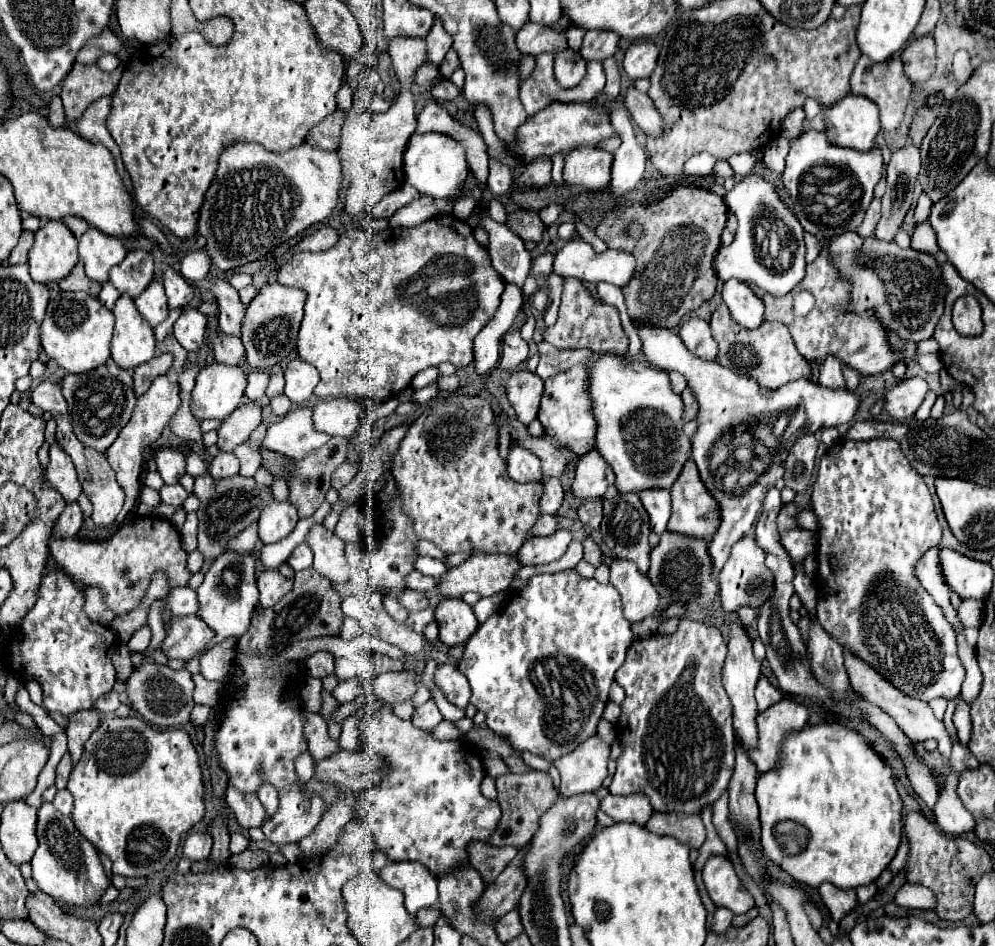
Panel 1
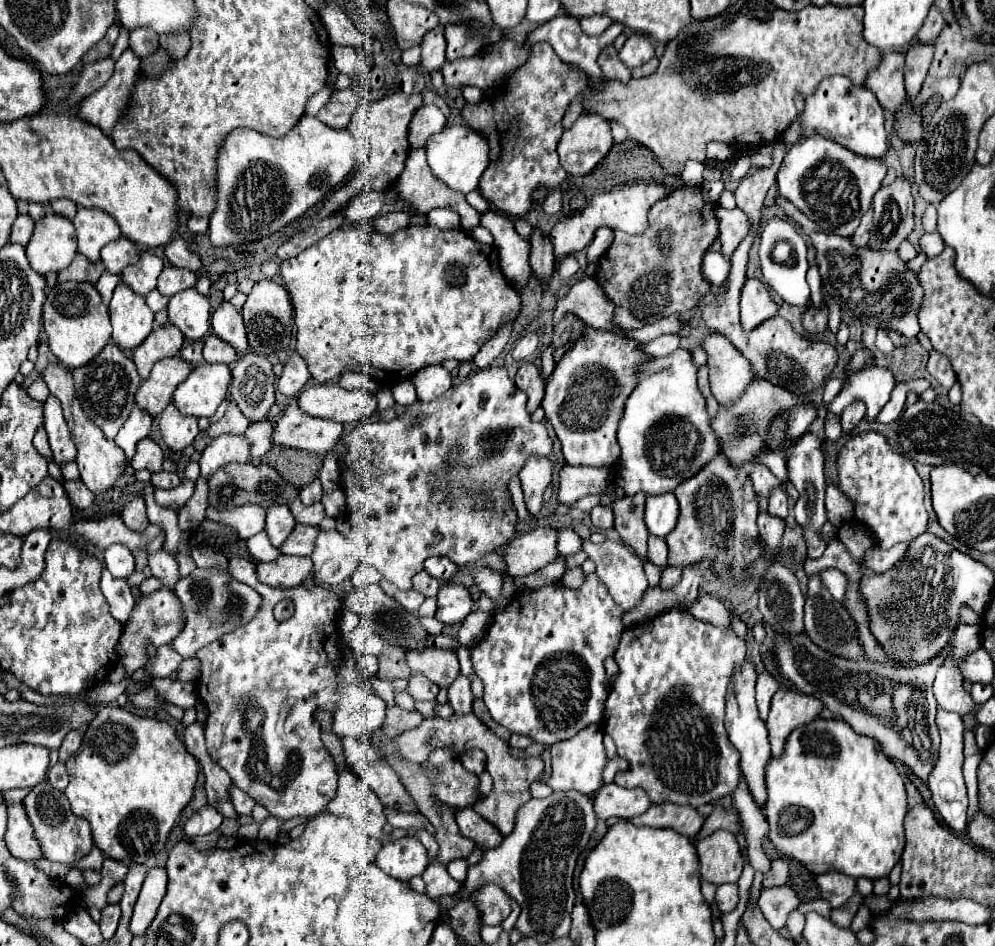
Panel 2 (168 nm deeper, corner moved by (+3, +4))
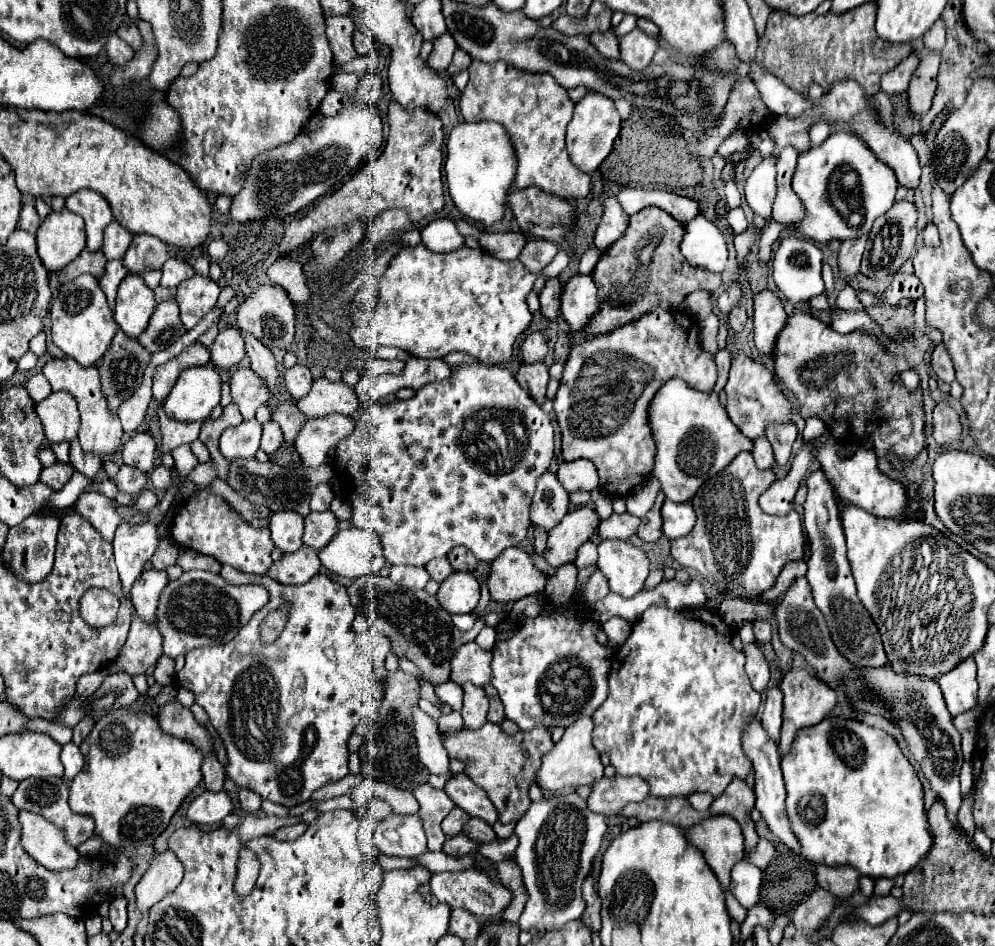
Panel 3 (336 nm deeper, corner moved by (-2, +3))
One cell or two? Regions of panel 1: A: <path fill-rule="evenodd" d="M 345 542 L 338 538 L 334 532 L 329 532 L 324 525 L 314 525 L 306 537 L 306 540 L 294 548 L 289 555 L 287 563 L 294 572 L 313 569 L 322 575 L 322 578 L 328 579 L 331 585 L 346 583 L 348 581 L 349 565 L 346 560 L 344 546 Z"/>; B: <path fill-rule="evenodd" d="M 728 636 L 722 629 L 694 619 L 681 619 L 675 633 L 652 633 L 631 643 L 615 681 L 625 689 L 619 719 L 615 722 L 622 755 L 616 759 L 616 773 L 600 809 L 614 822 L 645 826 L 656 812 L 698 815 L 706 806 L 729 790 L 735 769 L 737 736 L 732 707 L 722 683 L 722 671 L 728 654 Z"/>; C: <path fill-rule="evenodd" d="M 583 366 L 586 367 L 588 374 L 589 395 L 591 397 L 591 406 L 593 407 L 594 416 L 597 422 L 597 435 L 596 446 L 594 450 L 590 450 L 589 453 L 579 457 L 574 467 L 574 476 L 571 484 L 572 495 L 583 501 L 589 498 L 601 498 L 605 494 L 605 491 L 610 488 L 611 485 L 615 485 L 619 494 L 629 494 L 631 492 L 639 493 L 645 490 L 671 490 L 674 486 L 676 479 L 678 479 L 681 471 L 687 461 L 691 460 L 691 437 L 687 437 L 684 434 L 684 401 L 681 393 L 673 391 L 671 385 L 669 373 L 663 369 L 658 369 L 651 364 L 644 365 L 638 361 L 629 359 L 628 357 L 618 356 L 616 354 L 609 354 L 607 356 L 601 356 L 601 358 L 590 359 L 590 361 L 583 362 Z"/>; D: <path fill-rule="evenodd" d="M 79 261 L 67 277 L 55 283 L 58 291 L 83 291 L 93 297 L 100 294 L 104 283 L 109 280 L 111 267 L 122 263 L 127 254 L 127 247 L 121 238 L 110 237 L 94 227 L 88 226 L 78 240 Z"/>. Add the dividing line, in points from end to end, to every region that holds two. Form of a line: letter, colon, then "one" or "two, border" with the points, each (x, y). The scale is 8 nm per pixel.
A: two, border (306, 540), (305, 542), (312, 552), (312, 568)
B: two, border (609, 792), (613, 794), (641, 792), (649, 799), (654, 810)
C: two, border (594, 448), (612, 468), (615, 484)
D: two, border (79, 260), (83, 262), (85, 274), (91, 280), (102, 284)

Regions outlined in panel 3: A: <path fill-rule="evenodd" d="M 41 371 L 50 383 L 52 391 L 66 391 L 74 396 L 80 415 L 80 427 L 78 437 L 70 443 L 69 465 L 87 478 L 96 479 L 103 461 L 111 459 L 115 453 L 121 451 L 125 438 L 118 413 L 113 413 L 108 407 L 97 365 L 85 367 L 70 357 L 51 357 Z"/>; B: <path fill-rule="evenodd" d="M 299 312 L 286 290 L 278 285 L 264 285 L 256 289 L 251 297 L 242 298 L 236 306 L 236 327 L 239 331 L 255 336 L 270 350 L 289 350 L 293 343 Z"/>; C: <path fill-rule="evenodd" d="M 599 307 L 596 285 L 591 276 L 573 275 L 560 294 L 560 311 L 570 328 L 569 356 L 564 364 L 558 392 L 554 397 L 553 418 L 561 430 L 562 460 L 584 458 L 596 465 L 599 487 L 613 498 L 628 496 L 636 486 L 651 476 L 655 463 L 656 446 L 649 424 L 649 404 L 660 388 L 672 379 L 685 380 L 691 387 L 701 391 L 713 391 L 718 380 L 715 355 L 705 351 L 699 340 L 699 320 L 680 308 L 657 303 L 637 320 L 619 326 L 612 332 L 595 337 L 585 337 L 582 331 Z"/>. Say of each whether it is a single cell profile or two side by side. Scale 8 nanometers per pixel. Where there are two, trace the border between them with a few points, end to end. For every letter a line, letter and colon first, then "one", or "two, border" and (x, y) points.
A: two, border (78, 437), (79, 444), (84, 451), (95, 452), (103, 460)
B: one
C: one

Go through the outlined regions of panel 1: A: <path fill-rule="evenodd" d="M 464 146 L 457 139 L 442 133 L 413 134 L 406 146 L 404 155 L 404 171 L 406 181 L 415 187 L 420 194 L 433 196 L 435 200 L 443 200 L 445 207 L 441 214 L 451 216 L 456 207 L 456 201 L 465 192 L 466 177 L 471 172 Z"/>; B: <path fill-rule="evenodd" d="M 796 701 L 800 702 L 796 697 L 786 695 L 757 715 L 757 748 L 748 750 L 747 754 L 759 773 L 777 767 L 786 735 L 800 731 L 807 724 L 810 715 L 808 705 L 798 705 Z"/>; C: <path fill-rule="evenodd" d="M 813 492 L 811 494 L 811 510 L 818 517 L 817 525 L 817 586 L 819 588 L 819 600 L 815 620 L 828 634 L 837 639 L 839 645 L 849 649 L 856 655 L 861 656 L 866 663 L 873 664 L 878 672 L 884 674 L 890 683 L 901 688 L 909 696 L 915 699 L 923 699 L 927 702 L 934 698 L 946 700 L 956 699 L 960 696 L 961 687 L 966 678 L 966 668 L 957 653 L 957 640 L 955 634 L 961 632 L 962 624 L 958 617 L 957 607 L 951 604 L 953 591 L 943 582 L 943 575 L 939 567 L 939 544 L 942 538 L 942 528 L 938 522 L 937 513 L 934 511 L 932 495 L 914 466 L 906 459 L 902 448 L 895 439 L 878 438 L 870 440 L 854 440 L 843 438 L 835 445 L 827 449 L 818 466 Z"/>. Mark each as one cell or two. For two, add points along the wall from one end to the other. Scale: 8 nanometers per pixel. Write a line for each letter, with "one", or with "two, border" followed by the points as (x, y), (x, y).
A: one
B: one
C: two, border (938, 546), (932, 546), (915, 563), (913, 576), (941, 608), (943, 616), (956, 632)

